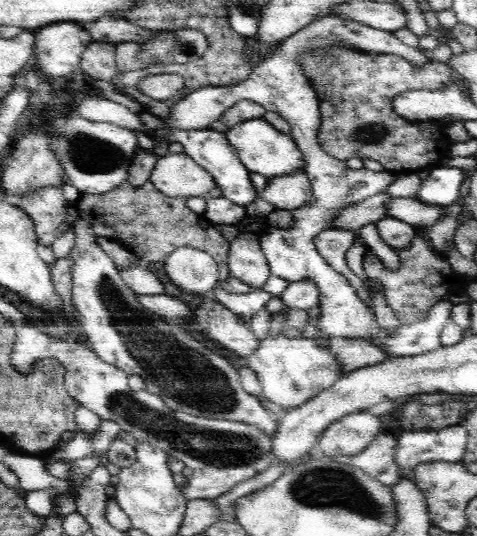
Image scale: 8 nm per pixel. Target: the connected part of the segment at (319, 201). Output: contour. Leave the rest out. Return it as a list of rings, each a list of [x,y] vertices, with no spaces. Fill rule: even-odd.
[[[323,17],[316,21],[310,22],[305,25],[302,29],[299,29],[294,35],[284,38],[278,47],[266,58],[263,59],[258,66],[256,66],[252,73],[240,83],[235,83],[231,86],[204,86],[192,91],[185,98],[179,99],[172,106],[170,113],[161,118],[162,123],[169,130],[179,129],[180,131],[196,130],[206,128],[210,123],[218,121],[220,116],[236,102],[248,99],[256,102],[264,109],[272,111],[279,116],[282,116],[288,124],[291,126],[291,136],[296,142],[297,148],[303,153],[305,161],[305,172],[306,177],[310,180],[312,188],[312,202],[302,205],[298,209],[292,211],[292,225],[290,229],[278,229],[277,227],[269,226],[265,229],[264,235],[259,238],[261,243],[262,251],[268,260],[271,275],[281,277],[282,279],[288,279],[288,282],[299,281],[302,279],[310,279],[311,282],[316,285],[320,292],[319,313],[320,320],[318,322],[318,330],[320,335],[316,335],[315,339],[318,340],[320,346],[324,350],[331,349],[331,340],[336,337],[361,339],[375,339],[379,343],[380,348],[383,348],[384,352],[390,353],[391,356],[418,356],[424,353],[429,353],[439,349],[443,346],[441,342],[441,334],[443,333],[444,327],[449,323],[453,322],[450,315],[452,311],[453,303],[448,300],[439,301],[436,305],[433,305],[428,310],[428,317],[424,320],[420,320],[412,324],[401,324],[397,331],[389,336],[386,332],[380,328],[374,315],[373,309],[370,305],[366,305],[357,294],[357,291],[350,285],[350,282],[342,275],[338,273],[322,255],[316,250],[314,246],[313,237],[316,237],[320,231],[324,229],[330,229],[332,225],[332,219],[348,205],[357,203],[358,201],[364,201],[372,195],[386,192],[388,185],[391,185],[396,178],[396,174],[391,171],[372,171],[371,169],[364,168],[363,170],[351,170],[346,167],[346,160],[336,159],[331,155],[328,155],[320,146],[318,142],[318,133],[322,125],[322,118],[320,113],[320,104],[316,97],[316,92],[312,88],[312,84],[308,82],[308,78],[304,76],[302,72],[302,66],[300,66],[300,55],[310,51],[310,49],[318,49],[318,47],[334,47],[334,45],[347,45],[350,47],[356,47],[370,53],[391,53],[398,57],[407,59],[414,67],[422,67],[422,65],[428,65],[428,63],[434,62],[431,58],[428,58],[424,52],[420,51],[418,47],[409,46],[402,43],[402,40],[398,39],[389,31],[383,29],[374,29],[368,27],[368,25],[362,25],[357,21],[350,21],[349,19],[340,19],[339,17]]]

